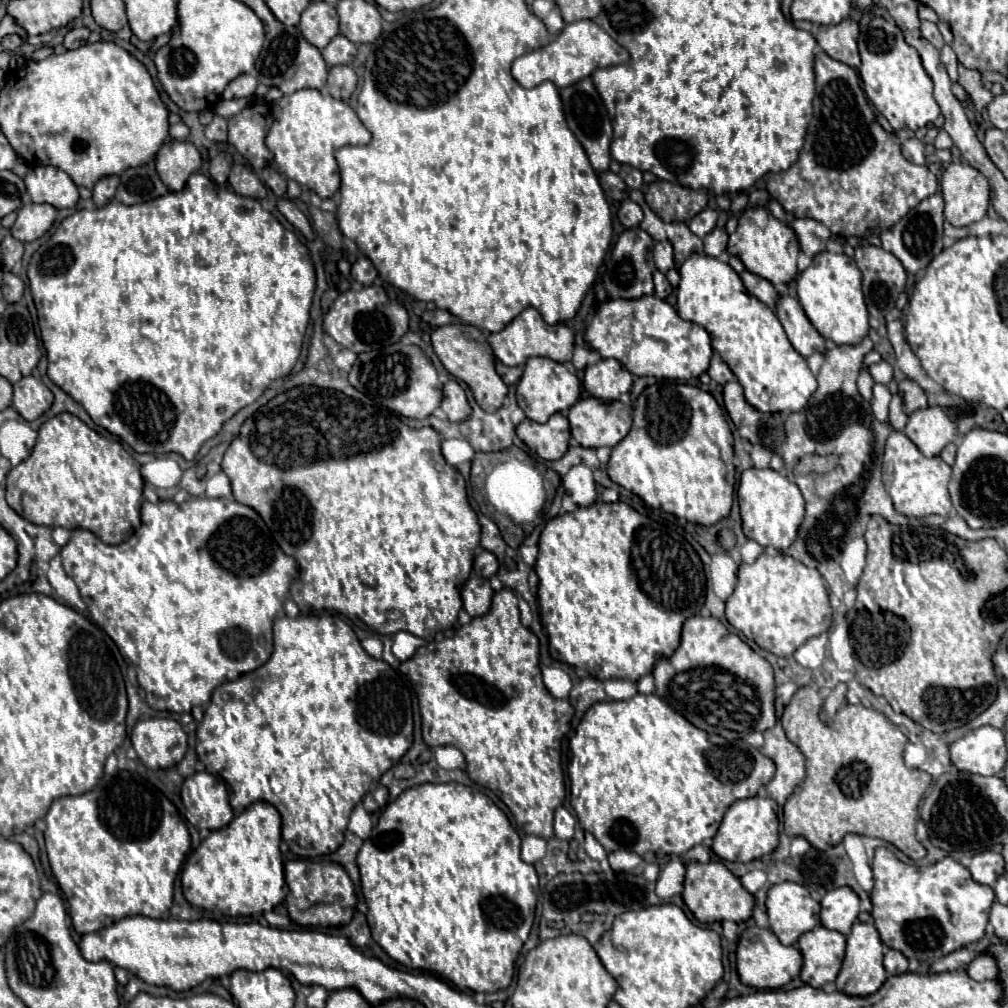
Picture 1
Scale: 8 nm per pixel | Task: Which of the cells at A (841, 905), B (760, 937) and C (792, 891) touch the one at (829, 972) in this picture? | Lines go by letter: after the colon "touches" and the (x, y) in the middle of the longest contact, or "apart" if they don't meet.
A: touches (833, 929)
B: touches (801, 957)
C: touches (806, 931)

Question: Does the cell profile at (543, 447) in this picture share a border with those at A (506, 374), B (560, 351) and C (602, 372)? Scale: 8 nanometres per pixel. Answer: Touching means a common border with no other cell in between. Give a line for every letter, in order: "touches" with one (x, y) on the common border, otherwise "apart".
A: apart
B: apart
C: apart

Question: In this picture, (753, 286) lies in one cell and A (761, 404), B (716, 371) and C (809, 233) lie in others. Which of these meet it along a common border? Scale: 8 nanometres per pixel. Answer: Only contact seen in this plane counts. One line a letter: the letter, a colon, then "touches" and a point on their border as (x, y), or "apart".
A: touches (754, 295)
B: apart
C: apart

